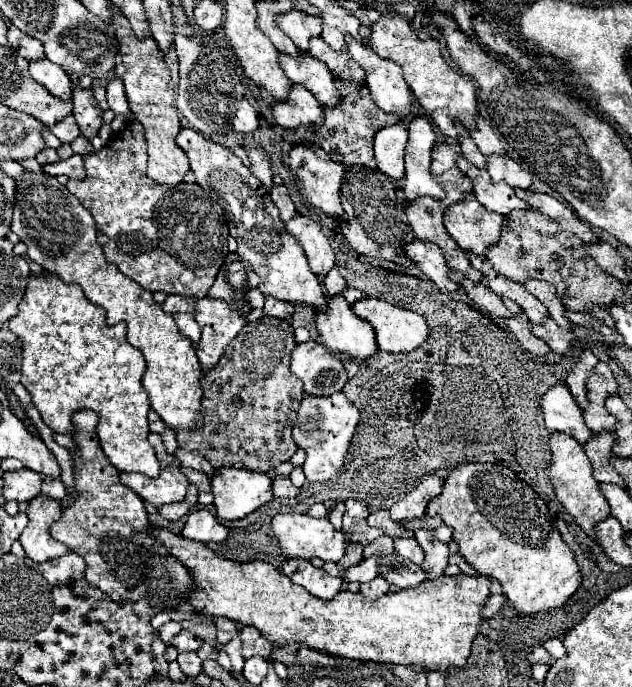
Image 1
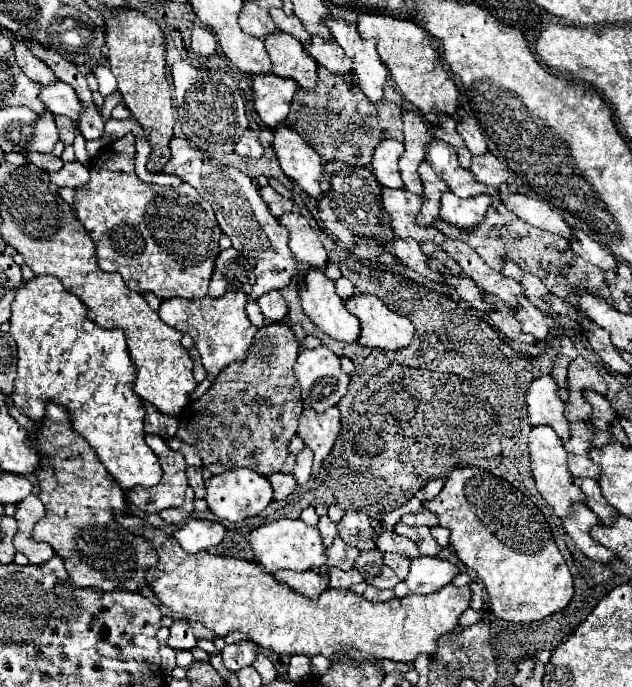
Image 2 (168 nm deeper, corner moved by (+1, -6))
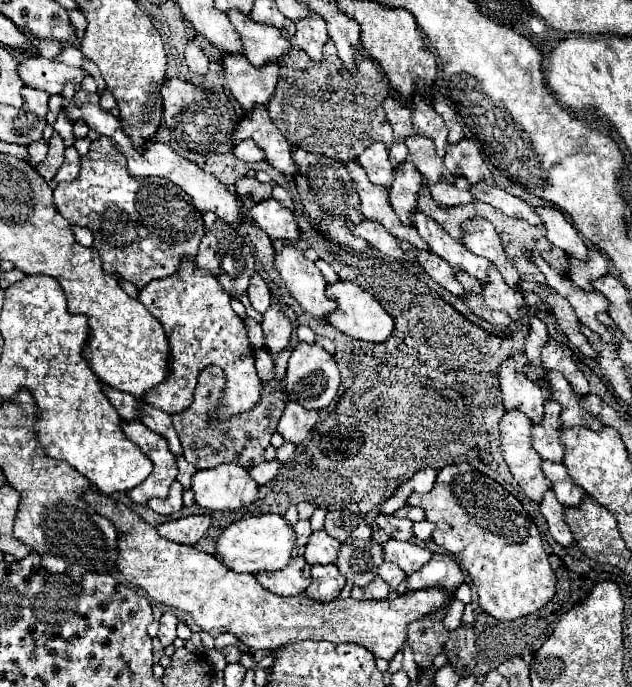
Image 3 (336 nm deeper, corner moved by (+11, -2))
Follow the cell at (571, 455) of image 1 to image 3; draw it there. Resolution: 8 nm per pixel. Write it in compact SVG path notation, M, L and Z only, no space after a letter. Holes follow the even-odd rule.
M506 410L500 420L500 448L510 468L514 468L514 464L520 464L522 468L540 468L542 458L532 448L530 426L532 422L528 416L518 410Z

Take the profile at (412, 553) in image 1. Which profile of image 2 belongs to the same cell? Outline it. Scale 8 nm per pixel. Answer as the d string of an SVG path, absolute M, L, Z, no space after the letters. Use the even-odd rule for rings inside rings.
M416 556L410 560L410 572L404 582L408 584L410 592L430 594L442 588L444 584L450 584L456 574L458 574L458 568L448 560Z

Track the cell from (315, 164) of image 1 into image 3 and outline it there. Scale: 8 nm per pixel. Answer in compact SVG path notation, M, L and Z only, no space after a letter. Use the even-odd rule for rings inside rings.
M256 104L252 112L246 112L242 120L234 126L230 138L232 138L232 146L252 138L258 144L258 148L264 150L270 166L274 166L286 176L296 174L296 164L292 160L292 144L284 140L282 132L272 124L266 106Z

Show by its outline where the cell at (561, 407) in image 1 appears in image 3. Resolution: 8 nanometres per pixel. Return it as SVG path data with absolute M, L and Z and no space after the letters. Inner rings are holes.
M518 352L506 358L496 370L500 380L498 386L502 392L502 404L506 410L516 408L524 412L532 422L540 422L544 416L546 394L538 384L524 376L524 364L528 364L528 360L524 360L524 354Z

